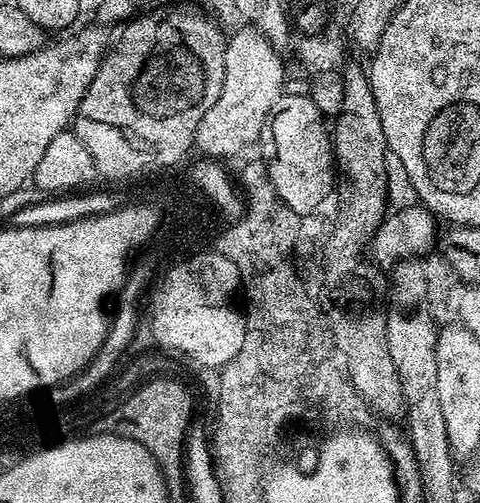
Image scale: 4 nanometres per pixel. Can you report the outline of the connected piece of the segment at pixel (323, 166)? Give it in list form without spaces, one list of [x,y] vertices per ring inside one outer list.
[[[288,92],[275,102],[260,133],[258,148],[262,150],[260,156],[265,163],[271,183],[274,184],[275,191],[283,203],[301,218],[306,218],[327,198],[334,184],[334,170],[336,171],[334,142],[324,123],[326,123],[325,117],[309,95]]]

